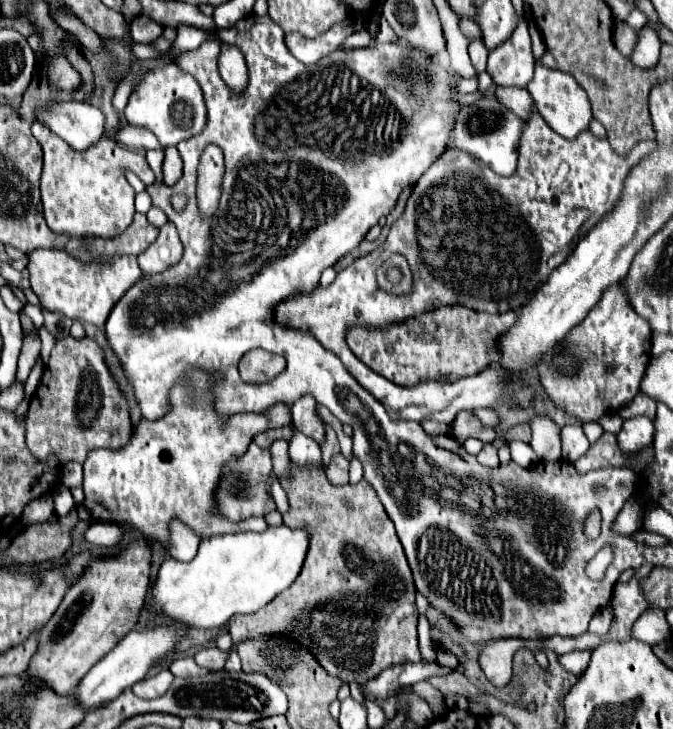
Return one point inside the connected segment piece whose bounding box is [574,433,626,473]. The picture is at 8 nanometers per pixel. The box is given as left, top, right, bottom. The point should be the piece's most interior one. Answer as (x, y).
(605, 453)

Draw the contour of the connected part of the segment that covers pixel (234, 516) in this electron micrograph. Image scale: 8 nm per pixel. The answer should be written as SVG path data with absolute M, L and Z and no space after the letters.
M252 443L238 461L230 461L230 465L226 465L226 469L222 469L222 481L218 483L218 489L214 491L214 501L218 501L218 511L228 521L244 521L254 515L266 517L270 511L276 509L276 503L266 489L270 475L272 475L270 449L262 449L256 443Z

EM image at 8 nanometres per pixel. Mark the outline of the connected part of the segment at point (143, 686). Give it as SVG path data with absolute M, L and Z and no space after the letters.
M164 669L164 671L160 671L158 675L154 675L150 679L134 683L132 689L142 699L154 699L154 697L166 693L166 689L172 685L172 681L174 681L174 675L168 669Z

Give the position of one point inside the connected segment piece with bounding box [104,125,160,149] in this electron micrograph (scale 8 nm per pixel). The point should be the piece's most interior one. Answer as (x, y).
(131, 136)

